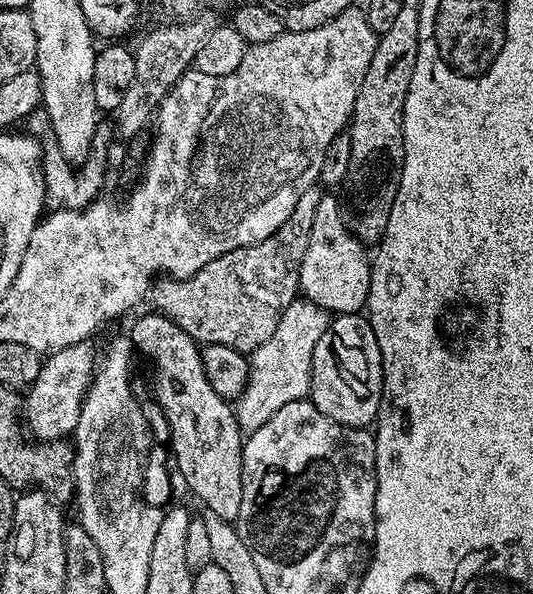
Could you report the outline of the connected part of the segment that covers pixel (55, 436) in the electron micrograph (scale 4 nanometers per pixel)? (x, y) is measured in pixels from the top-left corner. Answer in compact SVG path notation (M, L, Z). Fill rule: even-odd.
M91 340L83 341L49 354L43 360L41 371L27 390L22 405L25 424L27 421L28 429L33 434L30 435L37 442L63 440L75 432L81 414L81 402L96 370L96 351L92 344Z

